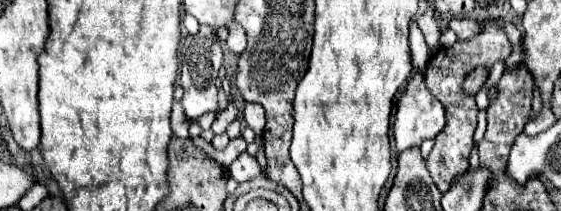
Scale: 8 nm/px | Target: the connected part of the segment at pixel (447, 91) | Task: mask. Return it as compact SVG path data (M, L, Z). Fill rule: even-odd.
M486 25L480 35L472 37L468 41L456 41L452 47L438 49L426 65L426 71L424 71L426 85L432 91L432 95L446 109L446 125L436 135L436 145L430 153L430 157L426 159L428 171L430 171L436 187L440 189L440 193L446 193L450 189L452 181L468 171L468 155L470 155L470 149L474 147L472 135L474 135L474 129L476 129L478 107L476 107L474 97L468 99L468 95L464 95L460 91L460 83L464 81L464 75L468 71L472 71L472 67L478 67L478 65L486 63L486 67L490 69L496 61L508 59L510 51L512 51L512 45L510 45L506 33L496 25Z

